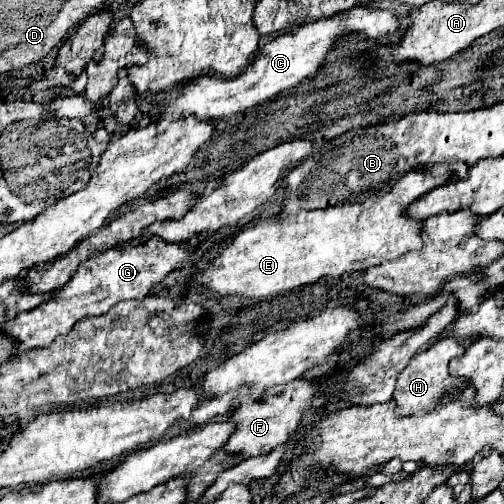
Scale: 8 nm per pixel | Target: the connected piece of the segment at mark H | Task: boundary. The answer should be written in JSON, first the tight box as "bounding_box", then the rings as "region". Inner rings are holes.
{"bounding_box":[394,338,468,416],"region":[[[440,338],[430,348],[418,352],[416,356],[412,356],[412,360],[404,368],[404,372],[398,376],[396,390],[394,390],[394,400],[396,400],[398,408],[400,408],[400,414],[408,416],[408,414],[428,412],[428,410],[432,410],[432,408],[436,408],[440,404],[440,400],[446,396],[446,392],[450,388],[462,390],[468,384],[468,380],[460,380],[460,378],[452,376],[450,368],[448,368],[450,362],[456,356],[462,356],[462,354],[464,354],[464,346],[458,340]]]}

